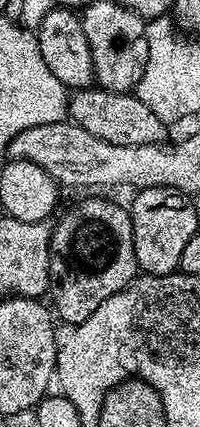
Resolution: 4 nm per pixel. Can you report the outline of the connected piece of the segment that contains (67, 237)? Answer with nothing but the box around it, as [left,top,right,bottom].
[49,197,139,327]

